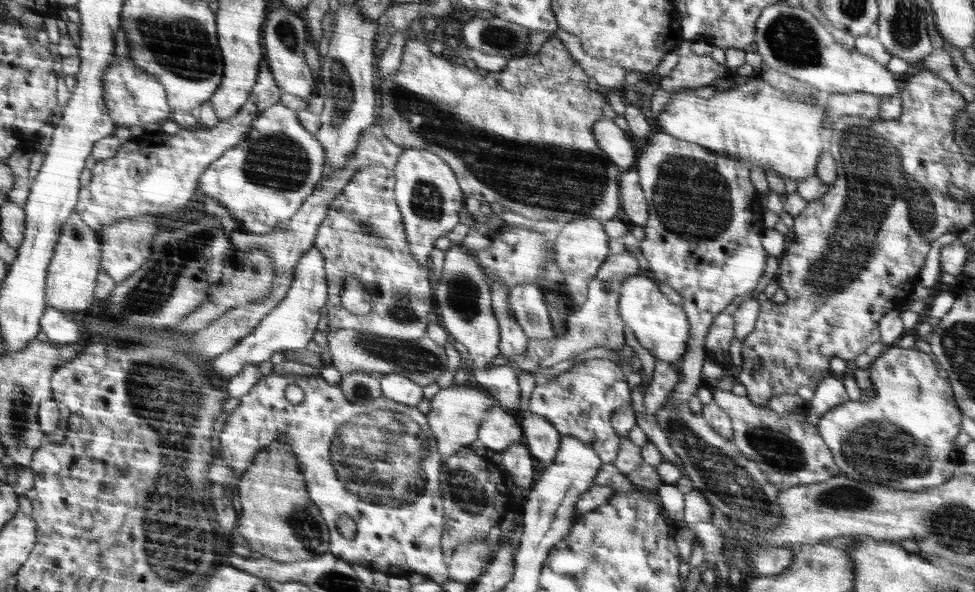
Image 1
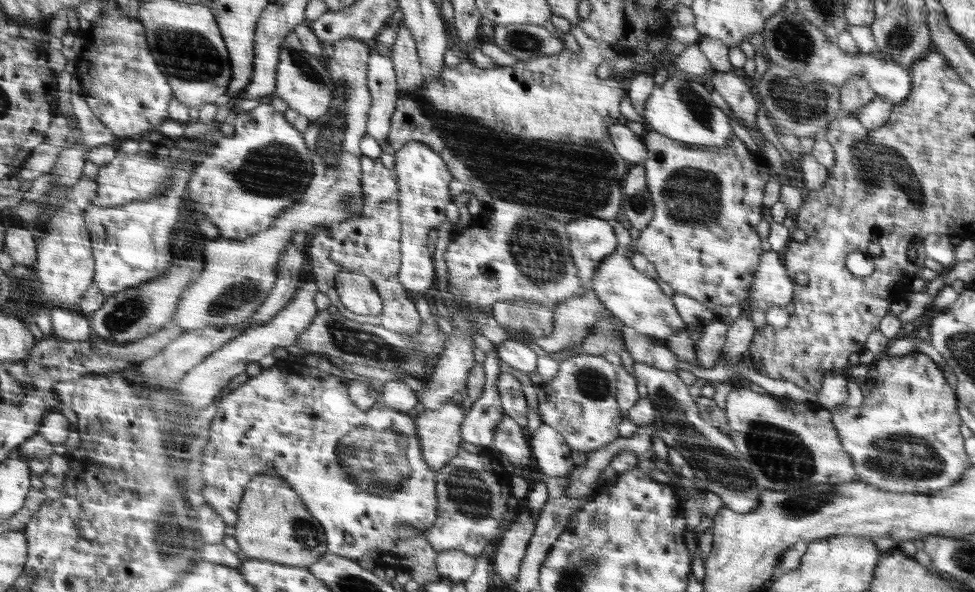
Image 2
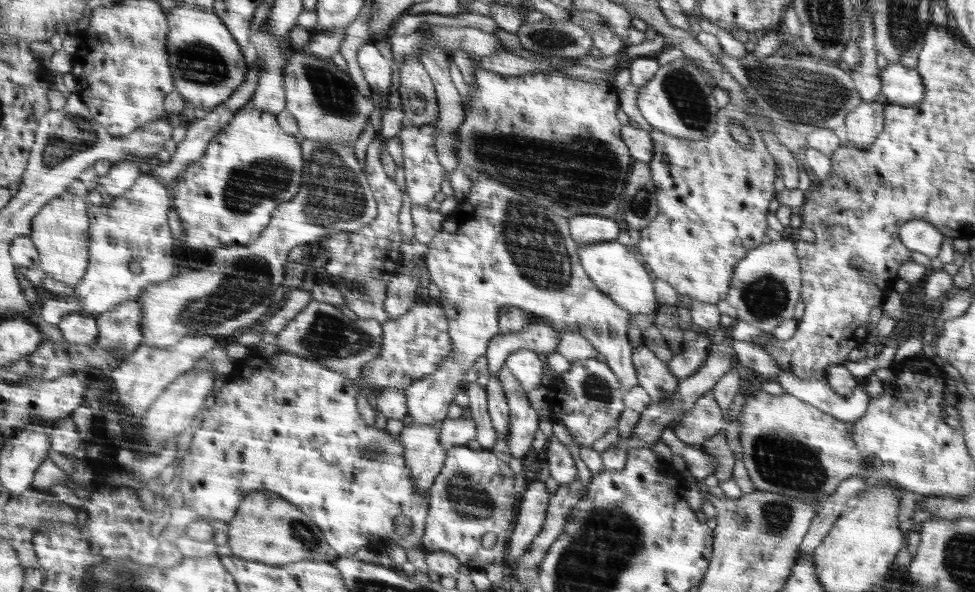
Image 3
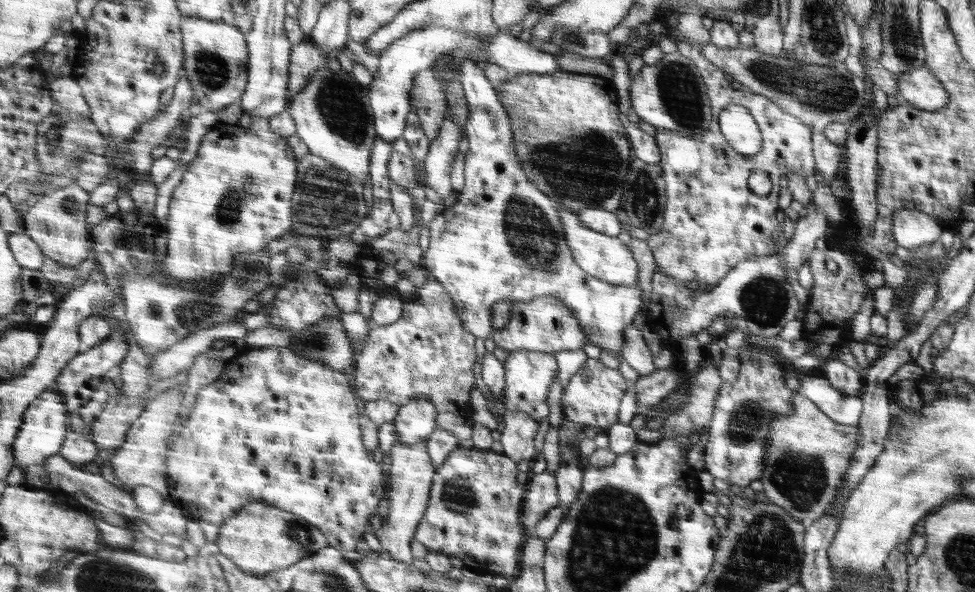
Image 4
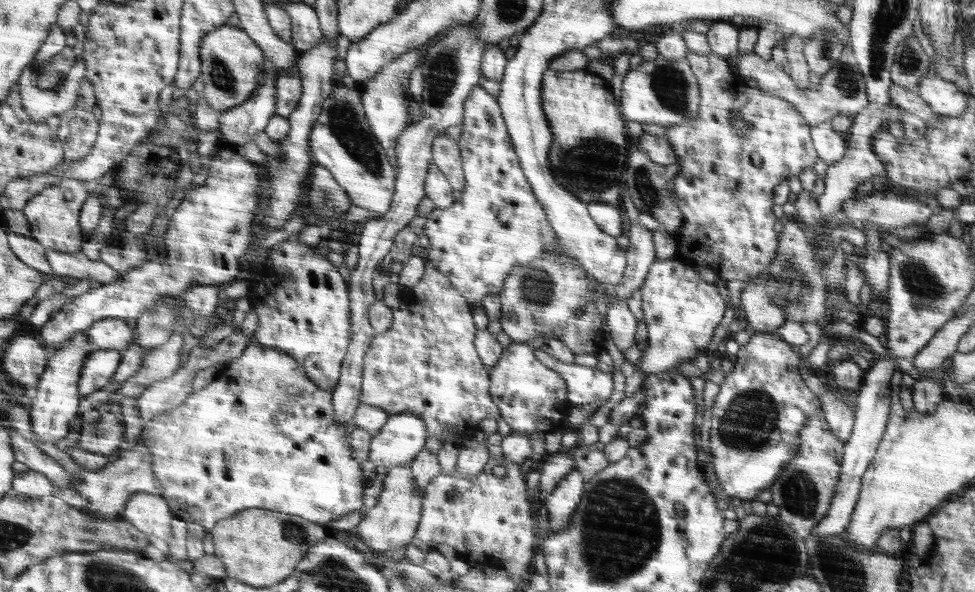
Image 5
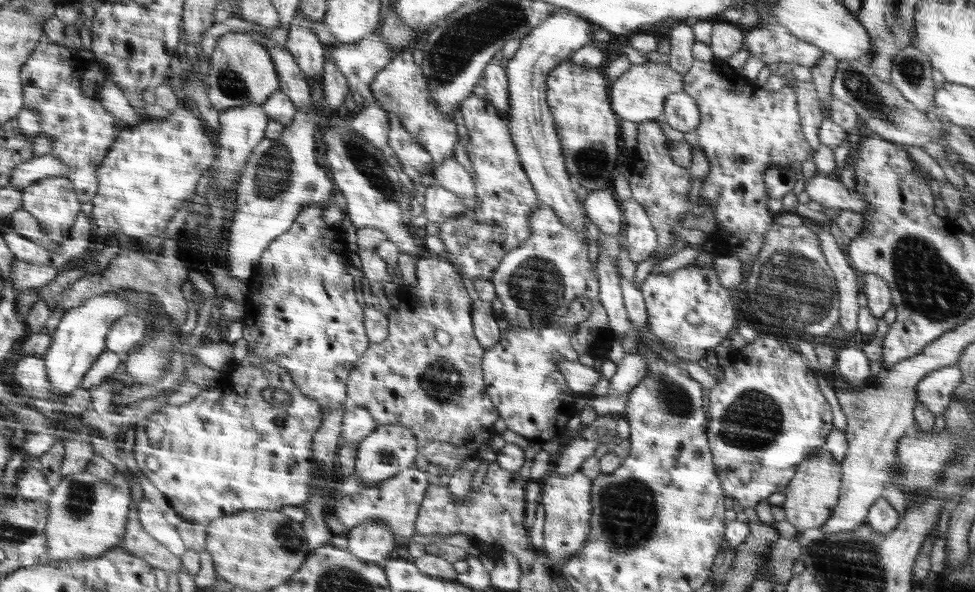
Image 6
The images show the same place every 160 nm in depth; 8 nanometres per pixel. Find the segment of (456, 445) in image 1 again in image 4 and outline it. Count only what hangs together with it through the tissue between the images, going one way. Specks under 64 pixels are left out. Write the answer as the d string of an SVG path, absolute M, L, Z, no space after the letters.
M425 441L418 444L394 444L391 449L390 478L393 480L393 493L388 498L388 506L384 509L387 515L381 529L374 530L380 540L383 552L400 562L412 564L413 557L410 553L410 542L416 537L417 526L425 516L432 493L433 477L436 470L428 452Z

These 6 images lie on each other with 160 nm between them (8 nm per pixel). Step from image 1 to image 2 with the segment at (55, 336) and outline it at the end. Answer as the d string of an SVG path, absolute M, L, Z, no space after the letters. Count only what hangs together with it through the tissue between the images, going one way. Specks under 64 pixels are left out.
M56 306L52 311L55 334L60 339L82 341L91 334L90 316L84 316L77 310Z

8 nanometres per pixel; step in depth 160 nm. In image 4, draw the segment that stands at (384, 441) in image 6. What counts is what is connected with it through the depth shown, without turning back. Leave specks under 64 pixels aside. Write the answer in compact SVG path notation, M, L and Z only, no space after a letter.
M422 395L399 407L393 420L398 432L396 444L418 444L426 440L437 428L437 413L433 402Z

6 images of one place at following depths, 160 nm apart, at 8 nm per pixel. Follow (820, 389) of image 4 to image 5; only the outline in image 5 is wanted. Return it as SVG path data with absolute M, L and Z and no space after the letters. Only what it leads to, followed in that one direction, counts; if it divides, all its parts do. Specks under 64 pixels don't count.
M832 391L818 394L824 404L823 418L827 420L833 433L845 444L850 438L855 421L855 409Z

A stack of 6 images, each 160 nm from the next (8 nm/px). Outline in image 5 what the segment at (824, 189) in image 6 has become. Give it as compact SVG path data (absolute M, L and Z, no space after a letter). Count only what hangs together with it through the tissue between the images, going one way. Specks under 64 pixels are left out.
M897 191L892 194L872 192L864 198L854 196L842 203L840 211L850 220L870 221L892 230L927 225L928 219L933 216L927 204Z

